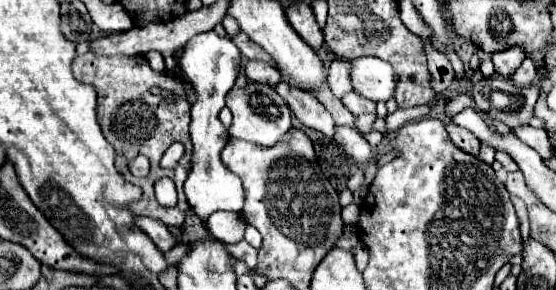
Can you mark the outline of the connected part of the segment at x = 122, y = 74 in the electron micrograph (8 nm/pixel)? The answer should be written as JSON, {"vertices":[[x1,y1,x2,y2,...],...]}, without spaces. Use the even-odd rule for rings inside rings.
{"vertices":[[86,52,84,56,74,58,72,72,76,80,94,86,98,92,98,122,102,124,104,138,116,150,116,170,120,170,126,182,142,188,140,200,128,204,132,214,150,216,168,226,182,226,184,212,190,208,182,192,182,186,190,172,190,156,192,156,192,148,190,148,192,144,190,144,190,134,188,134,188,124,190,124,188,106,190,104,186,100,182,82,170,74,154,72,148,66,148,60,144,56,96,56,92,52],[152,86,172,92,176,100,168,100,164,96,152,96,150,94],[174,142,184,144,184,156,180,158,176,168,164,170,160,168,160,158],[138,154,144,154,150,160,150,174,146,178,134,178,128,172,128,162],[164,176,168,176,176,184,176,190,178,190,178,204,174,208,160,206,154,196,154,182]]}

